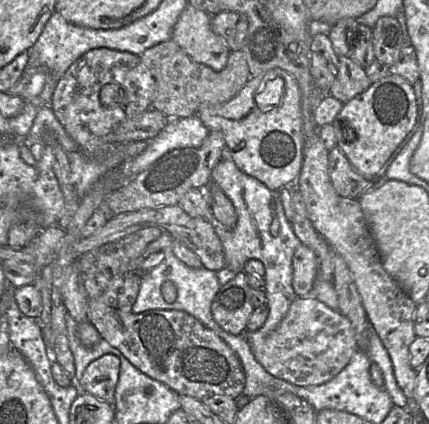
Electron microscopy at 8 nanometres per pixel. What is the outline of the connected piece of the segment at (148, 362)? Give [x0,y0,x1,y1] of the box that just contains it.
[87,271,245,400]

